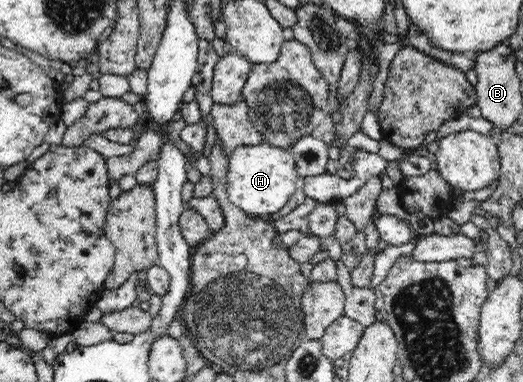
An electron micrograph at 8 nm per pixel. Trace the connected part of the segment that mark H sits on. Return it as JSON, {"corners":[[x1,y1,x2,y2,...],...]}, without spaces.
{"corners":[[263,143,237,147,228,160,228,190,231,203,251,216,267,217,285,207,295,193,299,177,294,158,287,149]]}

